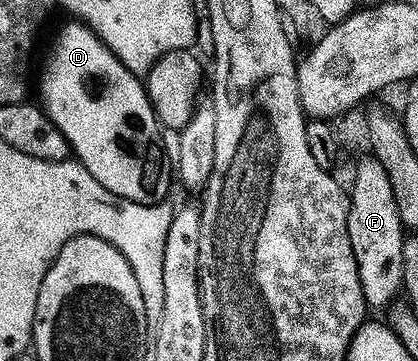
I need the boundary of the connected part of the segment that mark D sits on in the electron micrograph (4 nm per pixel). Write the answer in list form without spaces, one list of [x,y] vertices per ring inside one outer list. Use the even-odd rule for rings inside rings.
[[[81,21],[70,22],[58,33],[41,75],[39,101],[42,108],[51,123],[55,123],[59,132],[68,139],[75,157],[81,160],[78,161],[80,168],[103,183],[107,191],[117,197],[126,197],[128,201],[138,201],[141,205],[164,202],[173,181],[175,185],[175,169],[170,154],[169,157],[165,154],[165,145],[161,142],[163,126],[153,110],[144,82],[130,72],[88,25]]]

